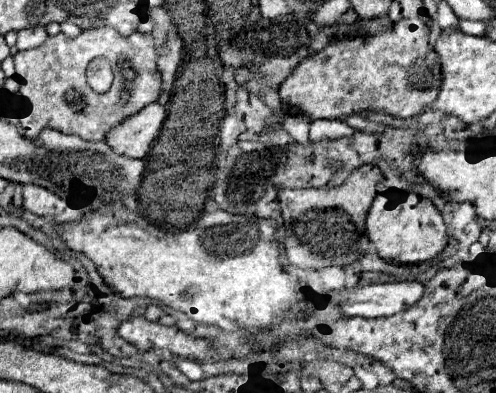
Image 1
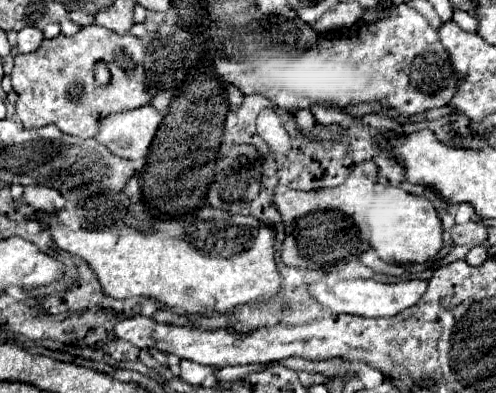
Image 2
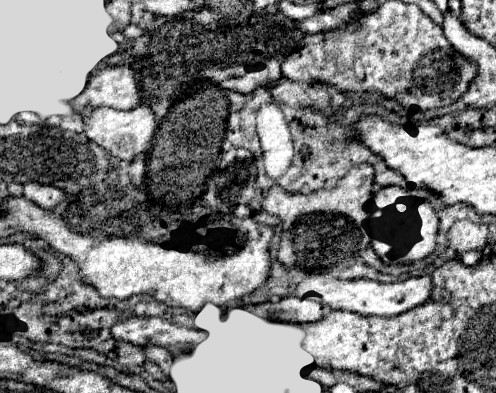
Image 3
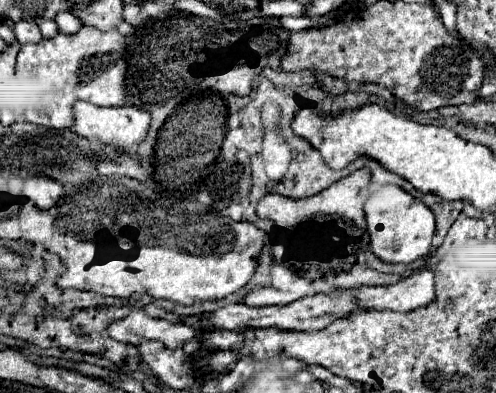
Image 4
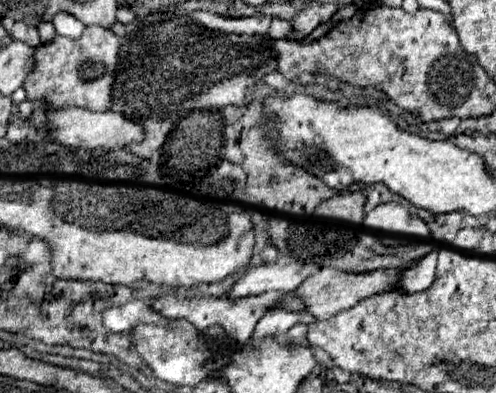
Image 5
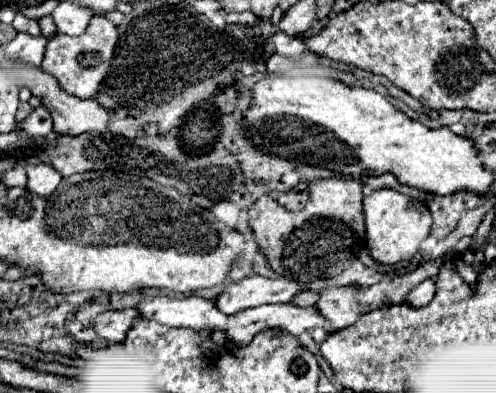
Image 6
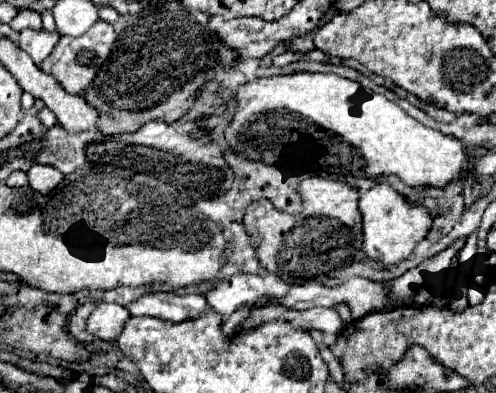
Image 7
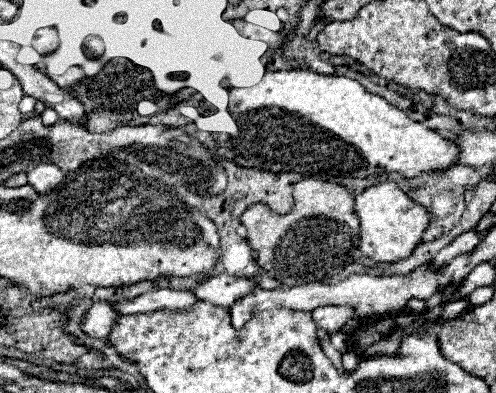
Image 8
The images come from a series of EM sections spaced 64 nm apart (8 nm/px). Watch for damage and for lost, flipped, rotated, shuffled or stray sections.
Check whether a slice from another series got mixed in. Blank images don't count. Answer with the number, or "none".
none

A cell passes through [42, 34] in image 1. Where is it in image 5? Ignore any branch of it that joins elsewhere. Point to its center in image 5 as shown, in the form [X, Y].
[24, 32]

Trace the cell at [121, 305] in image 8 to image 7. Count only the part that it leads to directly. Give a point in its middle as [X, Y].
[173, 307]

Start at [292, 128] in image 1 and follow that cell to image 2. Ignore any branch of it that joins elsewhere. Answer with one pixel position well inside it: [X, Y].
[305, 119]

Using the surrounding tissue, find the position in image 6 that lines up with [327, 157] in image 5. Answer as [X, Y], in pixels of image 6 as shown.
[329, 142]

